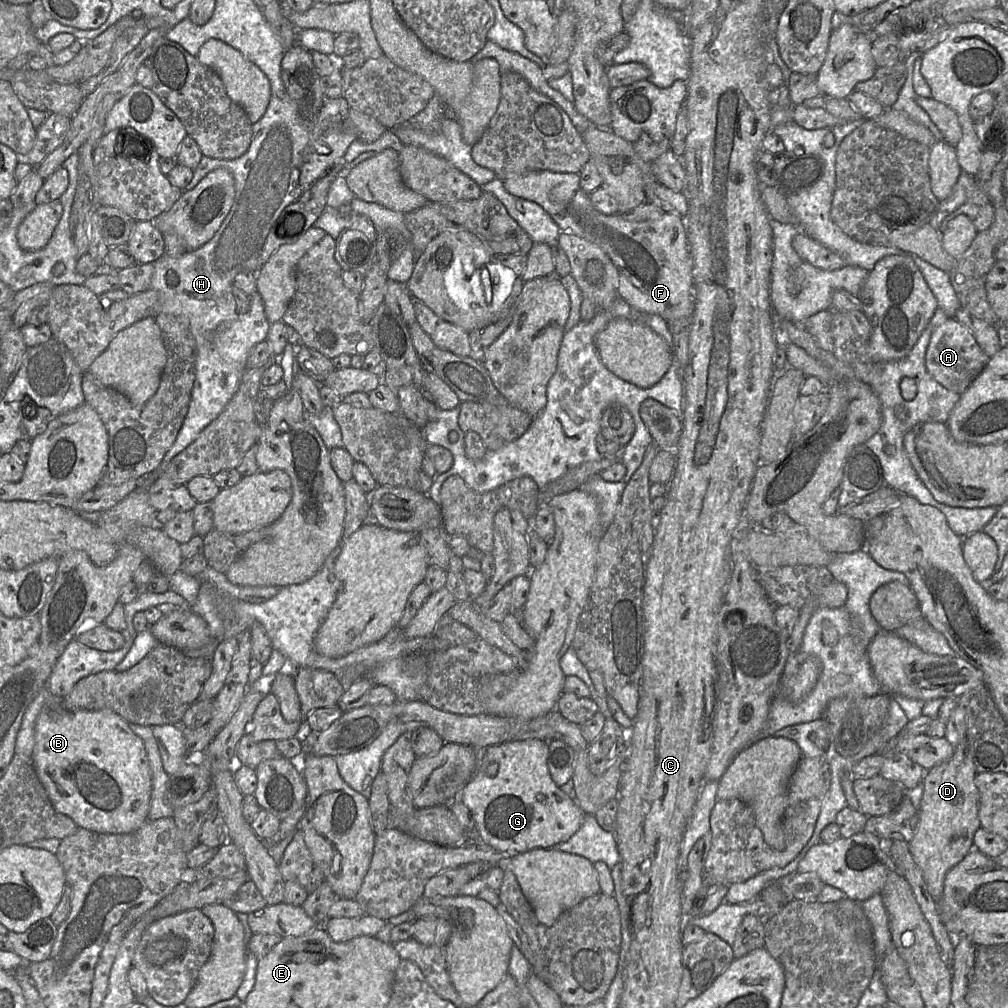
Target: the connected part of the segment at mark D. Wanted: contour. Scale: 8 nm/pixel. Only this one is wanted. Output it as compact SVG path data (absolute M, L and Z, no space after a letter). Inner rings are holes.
M965 739L954 749L950 760L928 770L923 779L923 795L914 829L908 836L908 844L935 902L942 897L946 874L974 848L973 837L980 827L979 791L974 783L976 774L969 744Z

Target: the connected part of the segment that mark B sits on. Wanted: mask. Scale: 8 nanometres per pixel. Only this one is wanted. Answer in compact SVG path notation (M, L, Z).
M49 693L35 723L32 761L54 809L71 818L79 828L103 834L127 834L148 820L152 774L147 752L129 723L112 710L72 712L65 707L63 697Z

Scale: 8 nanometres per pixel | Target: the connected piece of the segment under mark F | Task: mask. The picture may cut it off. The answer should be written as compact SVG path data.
M532 171L504 179L503 184L510 194L540 205L562 232L570 232L599 246L618 270L619 287L617 292L619 298L622 298L631 307L641 312L659 315L666 321L679 318L692 319L695 308L693 259L687 239L686 223L682 216L664 212L649 220L630 221L618 213L602 214L592 206L590 193L580 187L578 173Z

